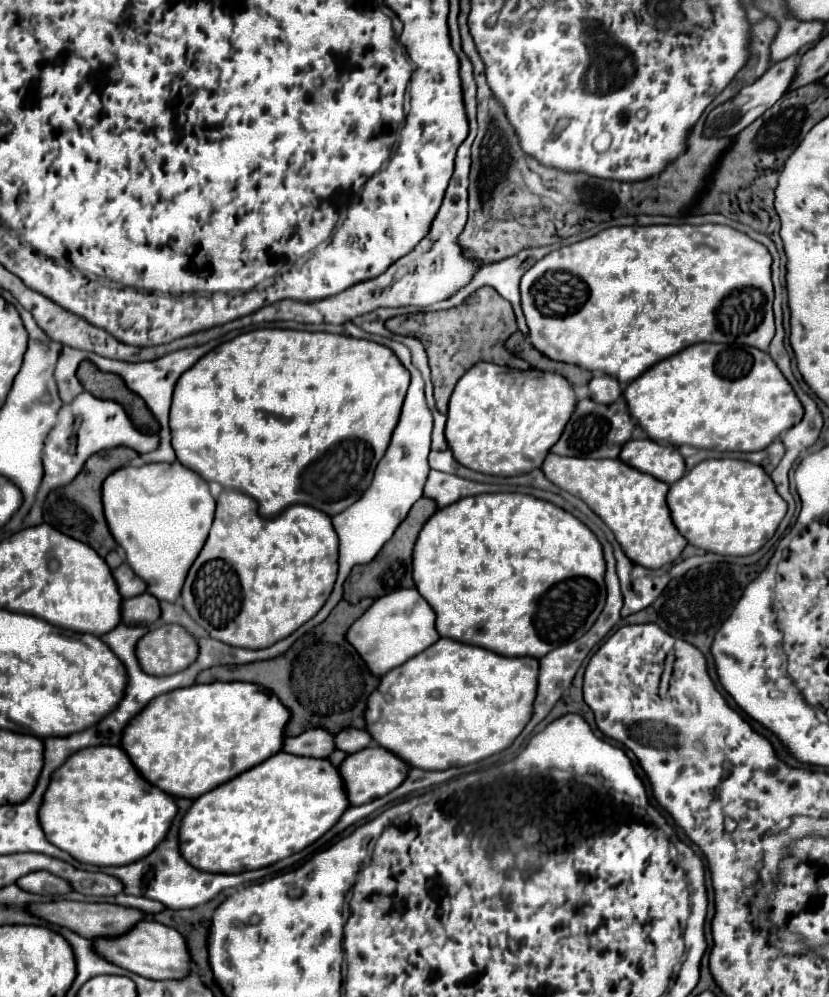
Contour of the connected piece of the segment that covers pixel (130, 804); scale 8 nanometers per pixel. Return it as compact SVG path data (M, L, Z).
M94 746L74 752L74 756L52 774L38 810L40 826L50 844L68 852L78 862L94 866L118 866L140 860L150 848L154 848L154 844L158 844L158 840L162 840L162 836L166 836L174 816L174 800L160 788L148 784L118 746Z

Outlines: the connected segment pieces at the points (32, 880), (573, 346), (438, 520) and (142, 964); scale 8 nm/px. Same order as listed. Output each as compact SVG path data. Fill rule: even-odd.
M44 870L30 872L20 880L16 880L16 884L26 892L42 894L42 896L64 896L66 892L70 892L70 886L62 878Z
M682 224L606 228L592 238L554 250L538 260L520 282L522 310L530 328L532 346L538 352L550 360L576 364L590 372L600 370L626 386L652 364L698 342L736 342L766 352L774 338L774 288L770 282L770 264L772 256L764 244L730 226ZM734 290L756 290L754 294L758 294L758 298L754 298L754 302L762 300L764 306L758 306L754 318L748 316L748 324L744 324L746 330L742 328L742 332L738 330L732 336L718 330L716 310Z
M480 494L480 496L470 496L470 498L462 498L446 508L440 508L422 528L422 532L418 534L418 540L414 544L414 582L416 582L416 590L422 594L422 598L432 606L432 610L436 612L436 630L440 636L446 638L454 638L458 642L464 644L472 644L472 646L480 646L486 650L492 650L496 654L502 656L532 656L532 658L542 658L546 656L550 650L578 640L582 638L592 624L596 622L596 618L600 616L604 602L606 602L606 586L604 586L604 570L606 570L606 562L602 556L602 546L598 542L598 538L572 514L568 514L566 510L546 502L546 500L538 500L534 496L526 496L526 494Z
M142 920L136 924L136 928L130 928L126 936L118 936L114 940L106 940L106 938L94 940L92 946L94 946L94 952L106 962L154 980L178 978L178 976L184 976L190 968L190 954L186 952L184 938L174 928L168 928L156 920Z

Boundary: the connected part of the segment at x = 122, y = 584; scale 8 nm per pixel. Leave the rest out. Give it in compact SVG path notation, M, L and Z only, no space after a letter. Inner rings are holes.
M128 564L118 566L116 570L112 570L112 574L114 574L114 580L116 580L120 592L146 592L144 580L140 580L132 572L132 568L128 568Z

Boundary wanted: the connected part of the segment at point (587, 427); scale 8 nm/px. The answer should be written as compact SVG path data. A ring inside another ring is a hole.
M590 398L578 400L576 410L572 412L568 424L564 426L564 432L560 440L550 448L550 452L558 456L576 456L576 458L618 458L622 446L632 438L636 422L628 414L626 402L618 398L614 404L598 404Z

